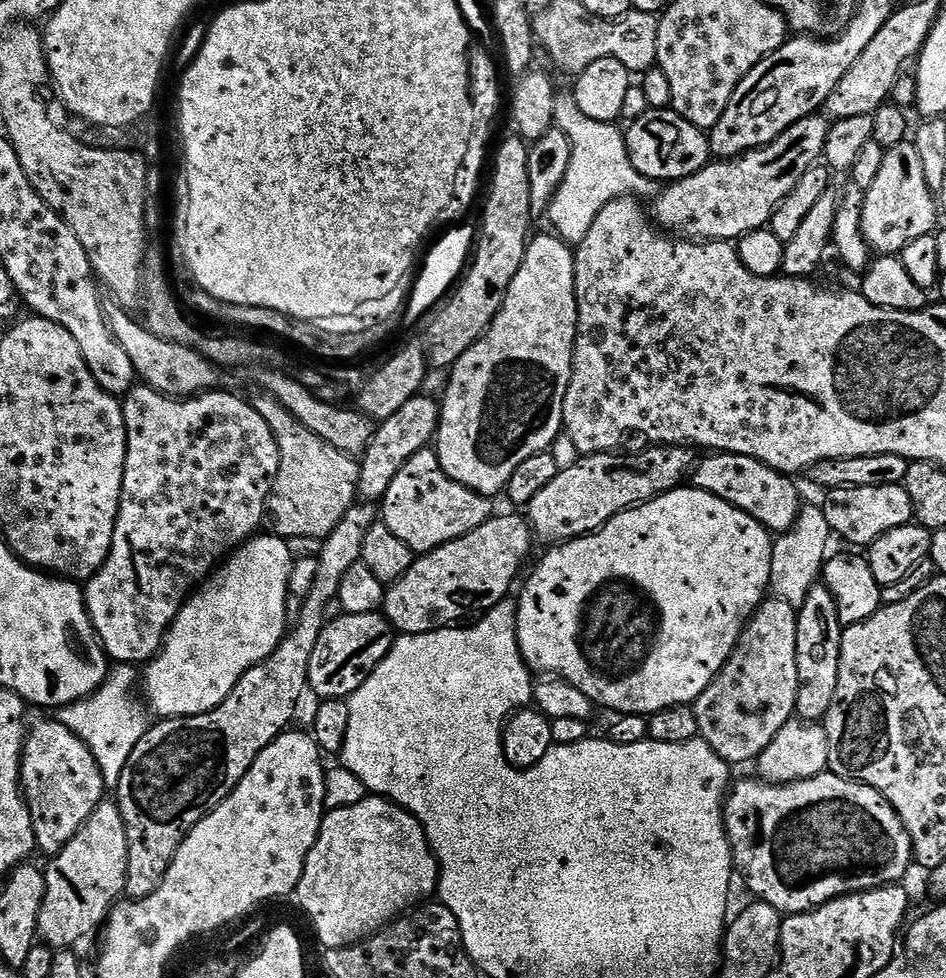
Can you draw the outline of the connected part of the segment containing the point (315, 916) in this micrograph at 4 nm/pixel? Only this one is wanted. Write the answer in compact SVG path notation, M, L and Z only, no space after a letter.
M370 794L362 802L354 802L354 806L325 811L320 833L306 858L294 896L300 899L300 908L308 915L317 938L325 944L323 947L331 950L350 948L367 940L401 914L423 905L437 895L439 882L440 865L432 855L432 847L418 818L383 796Z

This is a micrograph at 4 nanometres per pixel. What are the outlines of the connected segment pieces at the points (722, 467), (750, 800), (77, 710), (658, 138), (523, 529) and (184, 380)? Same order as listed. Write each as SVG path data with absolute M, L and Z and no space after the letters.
M716 452L699 461L690 473L691 487L706 490L706 494L714 494L722 498L722 502L730 502L738 510L750 514L769 533L788 532L800 517L802 499L791 475L774 470L754 458L746 458L746 454L730 454Z
M825 774L816 776L812 780L803 780L793 784L765 784L759 778L740 780L731 785L724 801L724 829L732 847L732 862L737 873L744 875L748 888L753 892L757 901L769 904L778 909L781 914L795 914L797 912L814 912L824 904L838 896L853 896L856 892L869 892L875 888L886 888L890 884L900 884L907 874L908 867L913 867L912 839L906 826L900 821L890 802L878 790L865 784L857 784L854 780L844 780L840 776Z
M113 663L107 678L98 691L92 692L84 700L68 704L59 709L56 718L90 749L103 776L105 787L114 788L121 780L122 770L129 761L133 748L148 732L150 719L145 703L132 694L131 664Z
M671 107L649 108L642 118L627 125L628 133L623 137L634 166L645 178L653 182L675 182L693 176L709 163L708 137L701 129L695 128Z
M493 515L478 530L413 559L410 570L385 591L383 616L397 633L413 636L455 625L471 612L487 612L509 595L532 540L534 533L523 515Z
M101 295L100 302L102 314L110 326L110 334L114 334L118 342L122 342L122 350L126 350L130 362L134 362L137 377L147 387L173 398L187 398L217 387L217 365L212 364L206 357L200 356L192 348L169 344L167 340L158 338L139 319L132 320L133 313L120 305L113 296Z

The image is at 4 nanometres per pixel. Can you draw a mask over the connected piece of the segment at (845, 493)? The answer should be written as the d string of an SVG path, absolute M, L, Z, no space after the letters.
M903 484L894 486L858 486L857 488L834 488L827 493L822 501L822 507L826 514L826 522L831 526L837 537L841 536L848 544L861 544L867 546L873 544L882 534L890 530L898 530L898 526L906 526L913 523L912 503L910 494L906 494Z

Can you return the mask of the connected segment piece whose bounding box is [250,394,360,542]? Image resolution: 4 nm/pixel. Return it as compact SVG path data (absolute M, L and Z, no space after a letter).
M267 394L251 397L250 403L258 414L266 421L266 426L274 434L278 442L278 474L274 478L274 486L268 495L268 507L266 509L266 528L271 535L282 536L285 540L290 538L318 538L321 542L342 522L342 518L357 503L360 491L360 465L357 457L348 456L338 446L330 446L318 434L312 430L306 430L300 422L280 402L276 397Z

